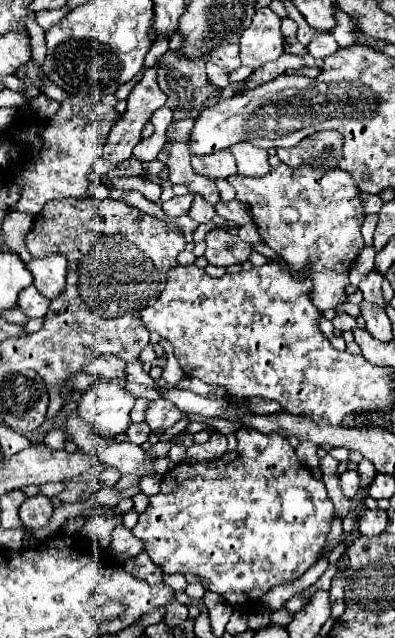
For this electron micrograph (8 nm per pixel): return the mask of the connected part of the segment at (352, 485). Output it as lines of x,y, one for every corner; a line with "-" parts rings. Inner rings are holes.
347,470
340,476
340,486
347,498
353,498
359,490
360,476
356,470

